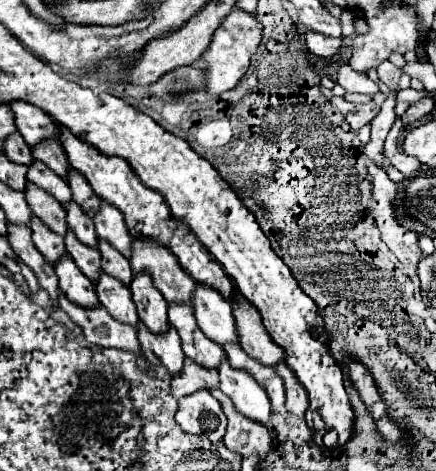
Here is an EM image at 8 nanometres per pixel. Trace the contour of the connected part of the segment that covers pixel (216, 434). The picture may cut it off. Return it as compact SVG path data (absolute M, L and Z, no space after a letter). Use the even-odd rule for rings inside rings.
M200 389L178 403L176 421L186 433L206 435L212 441L222 441L226 431L226 415L220 403L206 389Z

